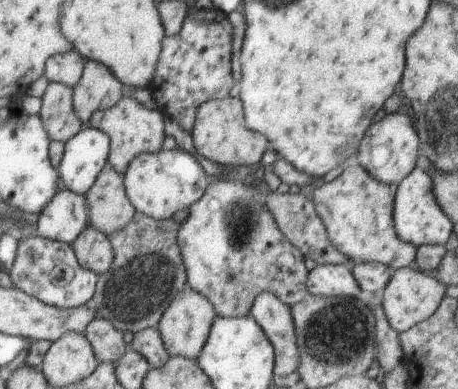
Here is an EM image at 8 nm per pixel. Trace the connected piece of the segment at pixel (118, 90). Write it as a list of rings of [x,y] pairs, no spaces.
[[[97,60],[86,62],[83,75],[73,88],[76,114],[86,126],[95,113],[112,108],[127,95],[124,82]]]

